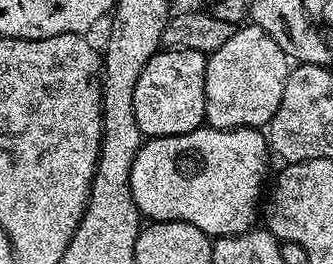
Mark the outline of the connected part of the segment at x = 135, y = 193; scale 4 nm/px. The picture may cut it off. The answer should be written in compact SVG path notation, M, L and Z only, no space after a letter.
M205 125L181 135L157 139L148 137L141 142L130 169L130 193L145 220L165 223L177 219L194 224L209 237L241 235L243 231L253 230L255 223L252 222L255 219L257 222L262 192L266 187L264 174L268 171L268 159L270 160L270 148L265 132L255 127L223 131Z

